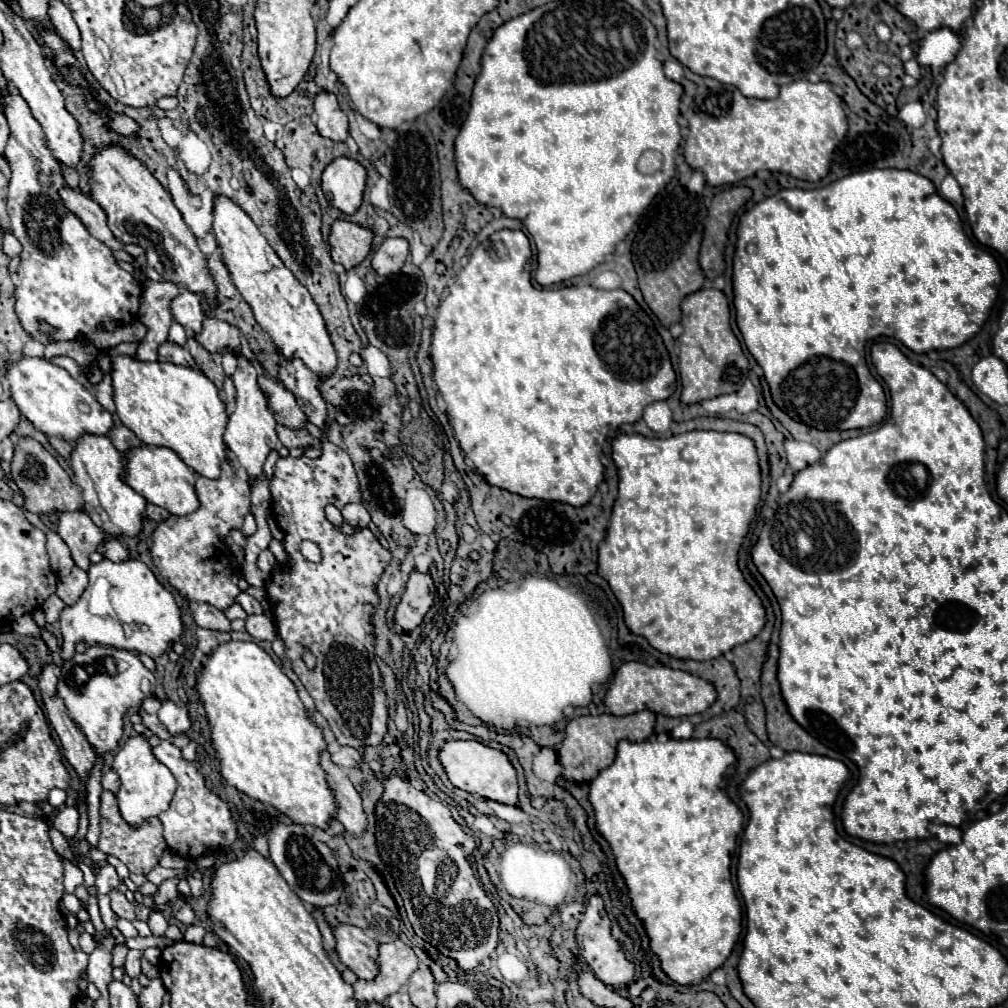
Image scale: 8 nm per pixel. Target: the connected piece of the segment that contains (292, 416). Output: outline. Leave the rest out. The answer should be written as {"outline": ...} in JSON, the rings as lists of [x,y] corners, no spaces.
{"outline":[[[261,376],[261,388],[265,388],[265,392],[269,392],[269,408],[273,408],[273,414],[277,416],[277,422],[297,430],[297,428],[305,428],[307,424],[307,416],[301,410],[301,406],[297,404],[295,396],[279,382],[275,382],[269,376]]]}

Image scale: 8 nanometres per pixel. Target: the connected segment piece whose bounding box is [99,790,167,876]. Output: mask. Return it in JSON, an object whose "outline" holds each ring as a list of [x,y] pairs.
{"outline":[[[103,790],[101,792],[101,838],[99,838],[99,850],[103,850],[105,854],[115,856],[119,862],[123,862],[129,872],[135,874],[149,874],[157,864],[159,864],[159,856],[167,850],[165,838],[163,838],[163,828],[159,818],[149,818],[143,826],[131,826],[121,818],[119,806],[117,806],[117,798],[113,792]]]}

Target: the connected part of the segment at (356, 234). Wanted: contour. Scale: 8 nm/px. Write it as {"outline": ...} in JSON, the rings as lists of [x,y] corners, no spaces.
{"outline":[[[335,220],[331,226],[329,244],[333,246],[331,256],[335,262],[343,264],[345,270],[363,262],[373,244],[373,232],[349,220]]]}

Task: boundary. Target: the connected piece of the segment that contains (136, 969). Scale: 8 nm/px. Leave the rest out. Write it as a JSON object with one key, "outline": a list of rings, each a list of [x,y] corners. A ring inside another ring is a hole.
{"outline":[[[129,949],[125,962],[126,974],[131,978],[131,988],[136,996],[141,990],[141,985],[139,983],[139,976],[141,974],[141,958],[141,951]]]}

